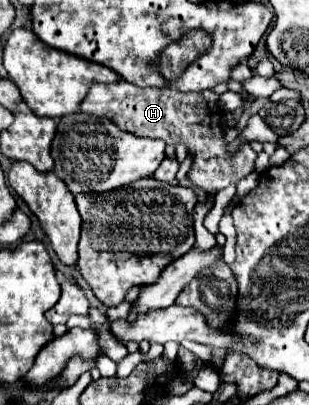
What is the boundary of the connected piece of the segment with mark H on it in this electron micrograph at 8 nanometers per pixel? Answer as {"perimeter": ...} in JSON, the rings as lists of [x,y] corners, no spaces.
{"perimeter":[[[93,84],[85,102],[81,102],[83,114],[97,114],[99,118],[113,118],[117,126],[129,130],[137,136],[161,138],[167,144],[187,144],[189,152],[195,154],[191,172],[187,174],[193,186],[199,186],[205,194],[215,194],[229,184],[237,184],[241,178],[255,170],[257,152],[245,142],[241,144],[237,156],[227,156],[227,144],[223,140],[221,128],[221,108],[219,94],[203,90],[201,94],[179,94],[175,90],[157,90],[157,88],[139,88],[133,84]]]}

